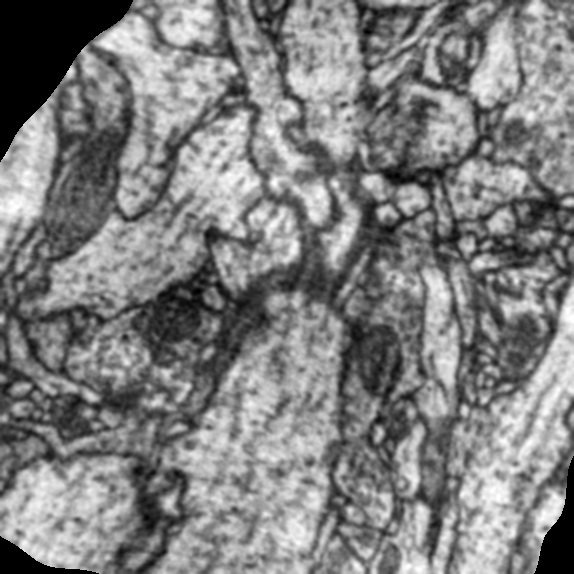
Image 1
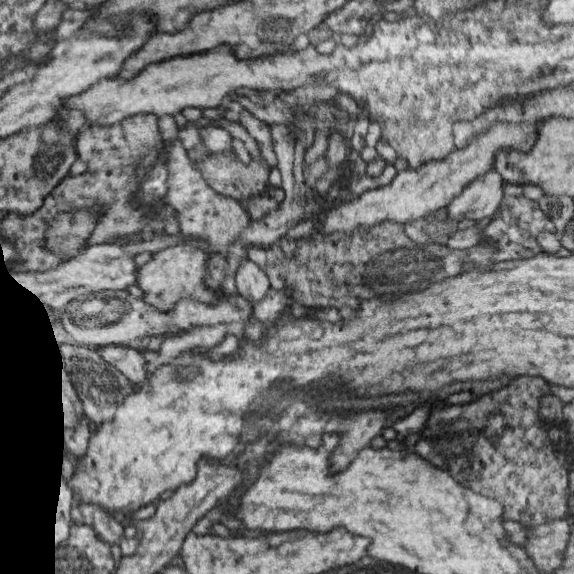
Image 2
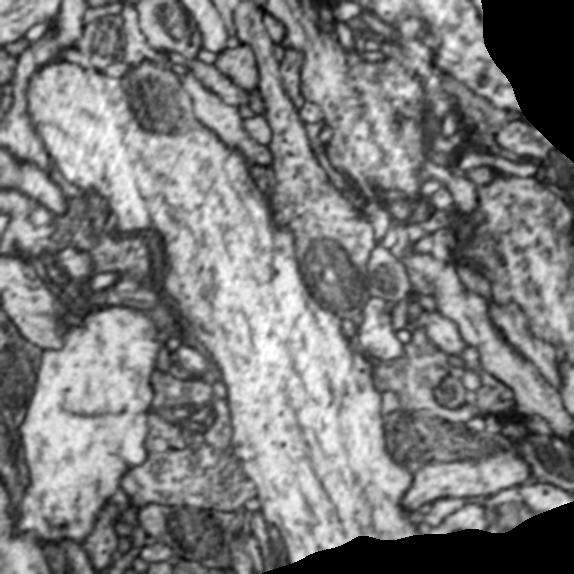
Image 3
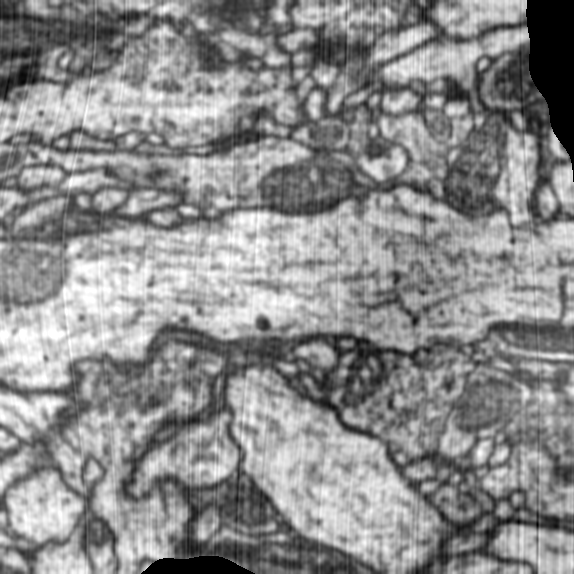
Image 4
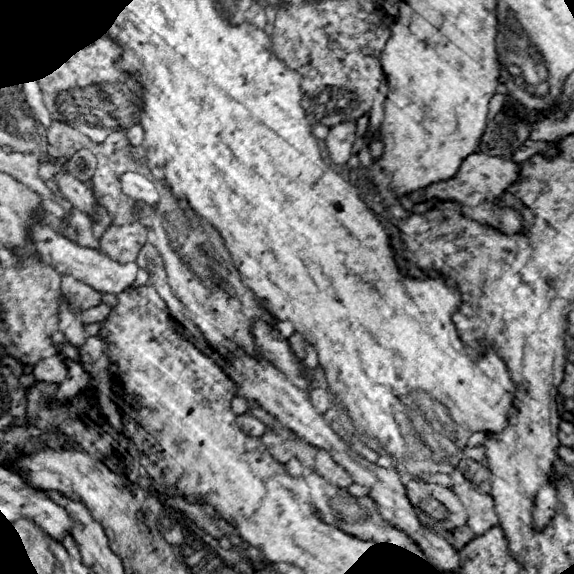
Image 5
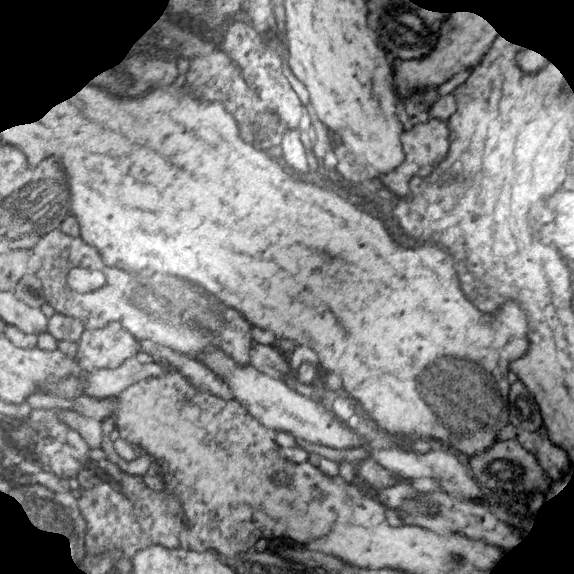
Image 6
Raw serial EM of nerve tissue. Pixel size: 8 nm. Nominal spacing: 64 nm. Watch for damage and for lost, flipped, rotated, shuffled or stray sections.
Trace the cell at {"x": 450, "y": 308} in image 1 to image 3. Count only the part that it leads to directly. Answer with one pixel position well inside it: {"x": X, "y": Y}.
{"x": 534, "y": 397}

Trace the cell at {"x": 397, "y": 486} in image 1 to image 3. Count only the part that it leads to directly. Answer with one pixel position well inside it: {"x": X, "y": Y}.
{"x": 442, "y": 333}

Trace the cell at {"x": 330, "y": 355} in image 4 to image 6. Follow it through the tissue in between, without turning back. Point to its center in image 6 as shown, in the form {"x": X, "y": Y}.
{"x": 292, "y": 149}

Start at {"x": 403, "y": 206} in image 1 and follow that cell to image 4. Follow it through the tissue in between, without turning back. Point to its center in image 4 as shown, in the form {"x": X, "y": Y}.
{"x": 109, "y": 199}

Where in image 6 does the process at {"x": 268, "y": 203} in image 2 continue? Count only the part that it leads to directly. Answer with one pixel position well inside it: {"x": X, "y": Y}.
{"x": 295, "y": 454}

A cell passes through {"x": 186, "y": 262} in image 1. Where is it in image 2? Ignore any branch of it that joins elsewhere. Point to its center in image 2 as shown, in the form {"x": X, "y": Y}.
{"x": 418, "y": 517}

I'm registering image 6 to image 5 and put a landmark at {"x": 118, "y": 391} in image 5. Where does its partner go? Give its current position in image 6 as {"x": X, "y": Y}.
{"x": 162, "y": 473}

